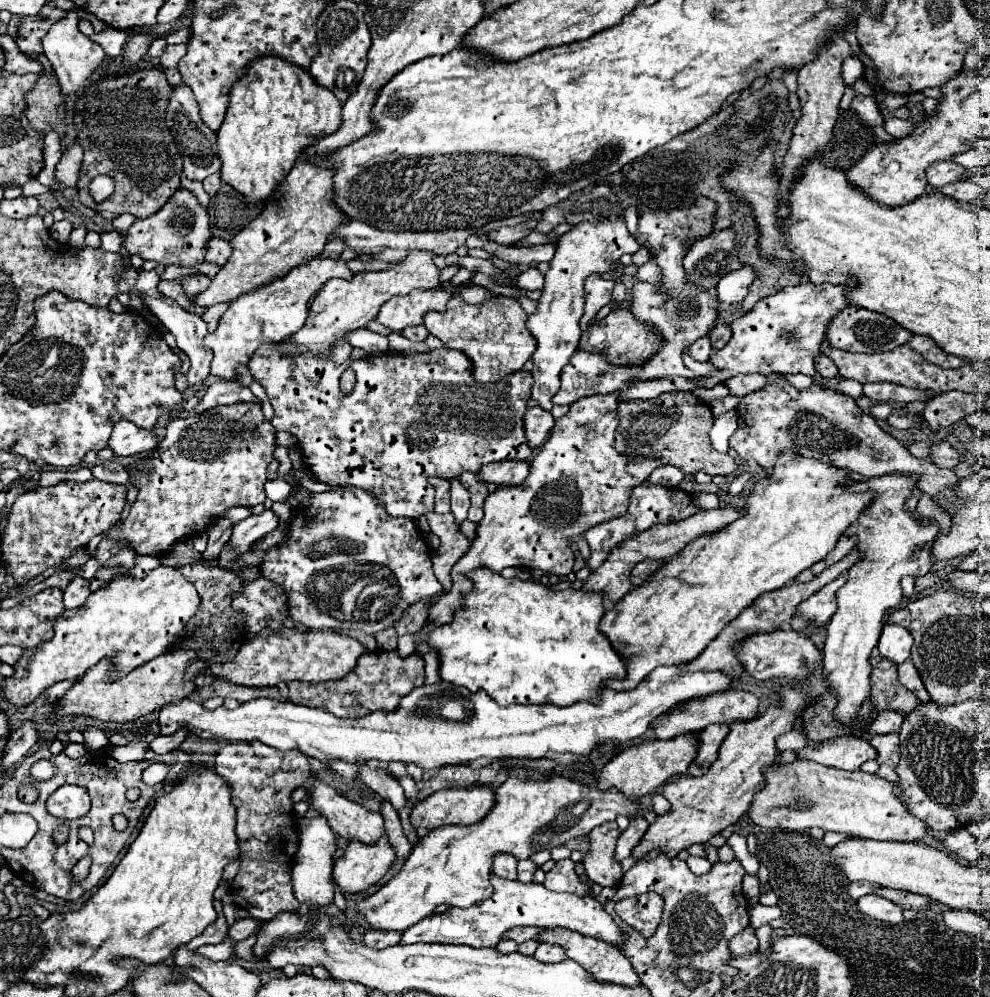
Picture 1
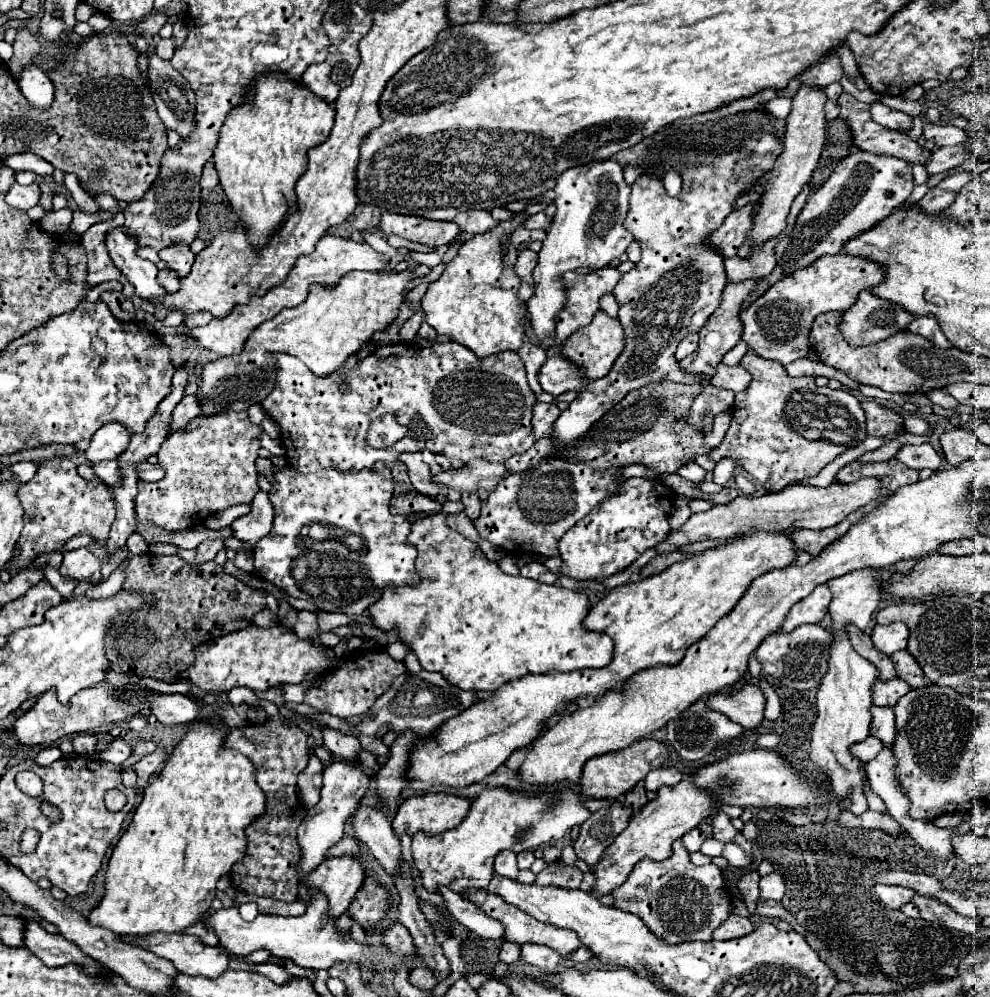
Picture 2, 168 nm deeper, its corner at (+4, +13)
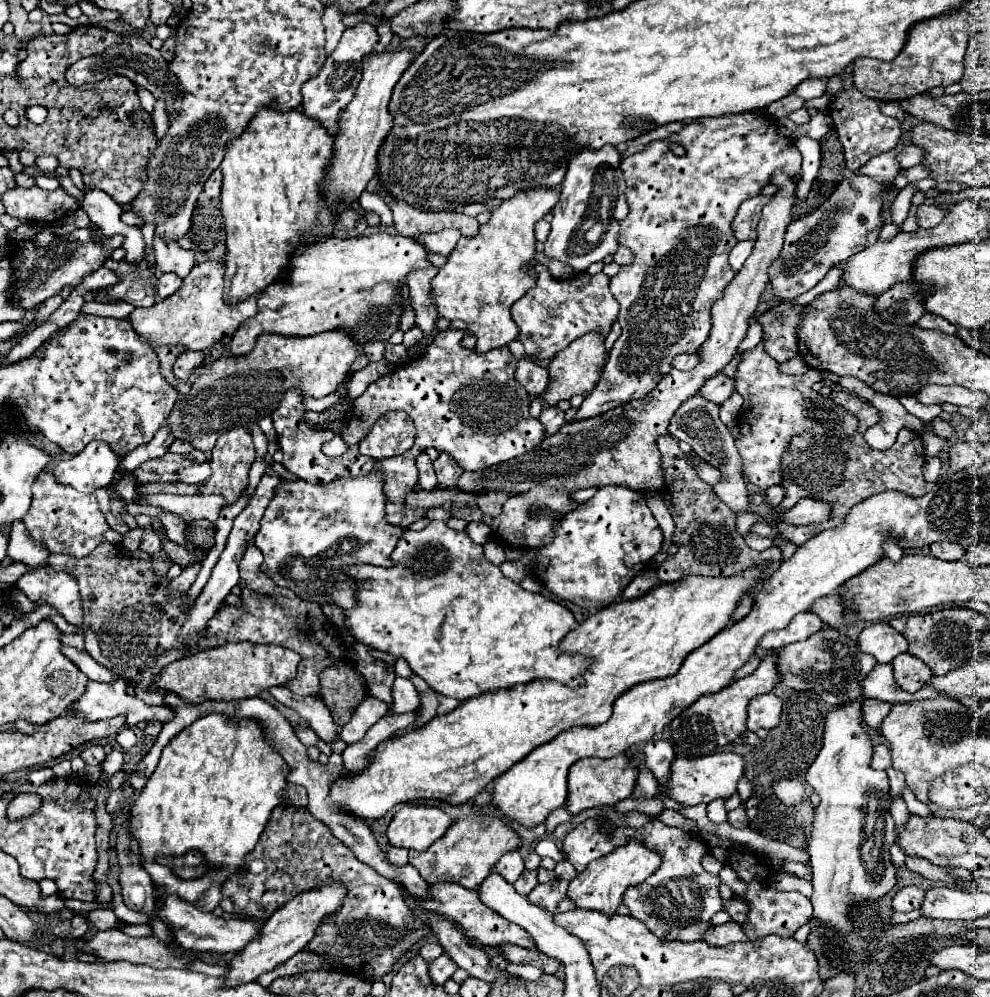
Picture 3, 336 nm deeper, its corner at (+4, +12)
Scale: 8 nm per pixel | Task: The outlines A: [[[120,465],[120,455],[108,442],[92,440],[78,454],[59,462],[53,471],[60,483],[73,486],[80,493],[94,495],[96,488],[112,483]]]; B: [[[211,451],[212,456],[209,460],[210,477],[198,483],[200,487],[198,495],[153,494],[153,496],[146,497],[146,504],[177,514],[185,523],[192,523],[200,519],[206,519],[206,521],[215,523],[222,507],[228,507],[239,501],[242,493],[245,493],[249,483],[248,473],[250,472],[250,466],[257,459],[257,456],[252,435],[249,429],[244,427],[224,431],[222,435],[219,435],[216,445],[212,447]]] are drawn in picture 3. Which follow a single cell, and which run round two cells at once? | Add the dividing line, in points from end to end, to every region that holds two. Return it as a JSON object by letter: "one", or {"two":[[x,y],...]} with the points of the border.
{"A":"one","B":{"two":[[198,495],[220,496],[224,501],[224,506]]}}

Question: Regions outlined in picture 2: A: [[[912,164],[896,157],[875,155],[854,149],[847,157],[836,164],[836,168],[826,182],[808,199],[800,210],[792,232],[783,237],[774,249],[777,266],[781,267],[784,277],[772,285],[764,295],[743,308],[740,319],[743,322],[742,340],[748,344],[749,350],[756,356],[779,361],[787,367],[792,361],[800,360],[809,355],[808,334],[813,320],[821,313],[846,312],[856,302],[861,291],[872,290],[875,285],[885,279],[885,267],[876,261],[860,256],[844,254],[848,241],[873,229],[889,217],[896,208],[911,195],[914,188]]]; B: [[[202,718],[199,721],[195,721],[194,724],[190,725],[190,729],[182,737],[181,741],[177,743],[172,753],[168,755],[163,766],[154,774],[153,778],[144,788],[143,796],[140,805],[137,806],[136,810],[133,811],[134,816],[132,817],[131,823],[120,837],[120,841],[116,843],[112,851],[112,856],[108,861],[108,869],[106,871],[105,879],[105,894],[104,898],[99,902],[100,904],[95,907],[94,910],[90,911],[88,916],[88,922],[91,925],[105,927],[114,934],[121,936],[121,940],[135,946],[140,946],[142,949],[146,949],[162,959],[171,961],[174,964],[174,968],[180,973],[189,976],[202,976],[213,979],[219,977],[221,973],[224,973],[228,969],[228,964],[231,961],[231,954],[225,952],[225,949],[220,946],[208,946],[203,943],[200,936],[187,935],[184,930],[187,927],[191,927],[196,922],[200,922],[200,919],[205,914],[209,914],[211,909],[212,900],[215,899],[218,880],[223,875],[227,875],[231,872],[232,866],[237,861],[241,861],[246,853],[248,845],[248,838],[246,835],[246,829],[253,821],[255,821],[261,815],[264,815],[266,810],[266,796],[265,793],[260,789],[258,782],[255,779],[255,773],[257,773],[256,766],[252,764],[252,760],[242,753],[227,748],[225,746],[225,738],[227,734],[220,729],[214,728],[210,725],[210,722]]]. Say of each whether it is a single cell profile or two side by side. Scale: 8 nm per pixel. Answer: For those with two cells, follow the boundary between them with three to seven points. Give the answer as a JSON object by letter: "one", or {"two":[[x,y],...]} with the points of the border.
{"A":{"two":[[842,252],[820,256],[806,267],[798,268],[793,273],[784,276]]},"B":{"two":[[183,932],[157,931],[146,935],[133,934],[121,936]]}}

